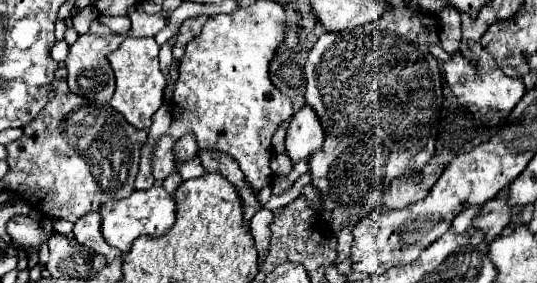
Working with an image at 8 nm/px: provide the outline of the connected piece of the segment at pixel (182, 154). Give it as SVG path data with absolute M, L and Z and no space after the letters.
M193 134L183 136L179 142L175 142L175 168L181 168L185 160L191 160L197 156L197 142Z

